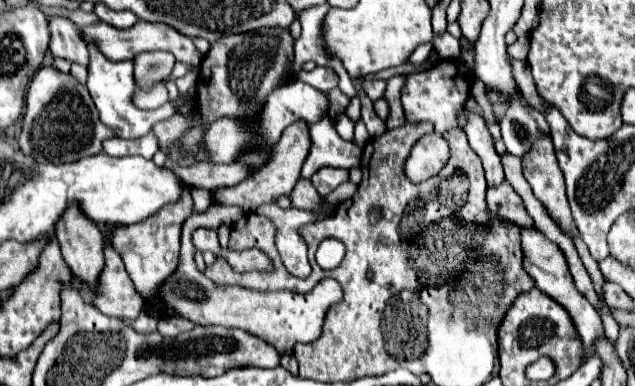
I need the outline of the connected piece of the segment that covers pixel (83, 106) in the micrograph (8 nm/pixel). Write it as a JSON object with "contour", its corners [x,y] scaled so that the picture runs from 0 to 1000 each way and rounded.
{"contour":[[[66,174],[41,246],[41,298],[35,313],[35,345],[28,355],[31,386],[63,422],[94,427],[101,417],[123,417],[126,407],[145,407],[161,391],[161,365],[183,355],[180,334],[161,324],[154,282],[135,231],[113,189],[98,189],[88,174]]]}

